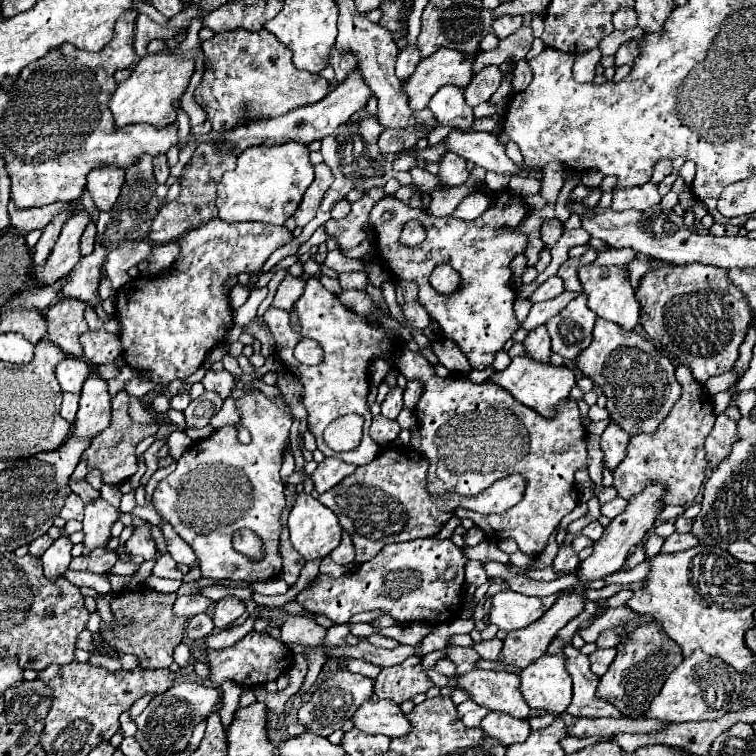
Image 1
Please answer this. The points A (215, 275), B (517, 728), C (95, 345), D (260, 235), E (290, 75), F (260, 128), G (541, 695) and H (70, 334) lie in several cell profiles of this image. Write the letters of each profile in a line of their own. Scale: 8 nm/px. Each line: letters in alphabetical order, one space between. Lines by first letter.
A D
B
C
E
F
G
H

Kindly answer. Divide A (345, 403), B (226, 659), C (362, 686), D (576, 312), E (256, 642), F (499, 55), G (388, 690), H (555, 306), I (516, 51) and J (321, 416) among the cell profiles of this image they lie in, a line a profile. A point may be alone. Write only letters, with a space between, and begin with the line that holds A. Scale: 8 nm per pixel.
A J
B E
C
D
F I
G
H

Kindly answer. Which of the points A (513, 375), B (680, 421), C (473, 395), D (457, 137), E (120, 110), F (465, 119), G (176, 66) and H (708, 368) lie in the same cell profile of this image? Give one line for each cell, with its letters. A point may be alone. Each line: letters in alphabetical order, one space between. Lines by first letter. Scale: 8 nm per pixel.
A
B
C
D
E G
F
H

